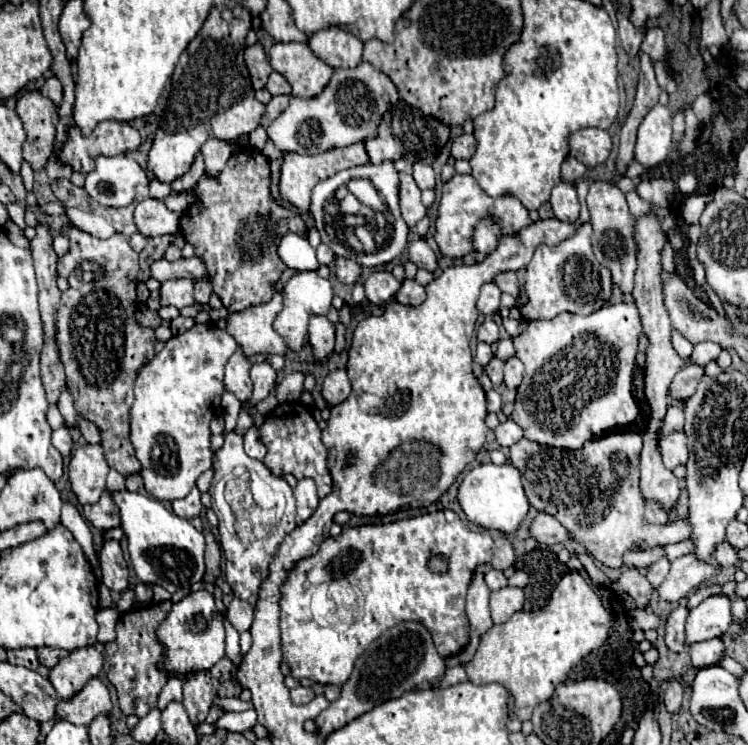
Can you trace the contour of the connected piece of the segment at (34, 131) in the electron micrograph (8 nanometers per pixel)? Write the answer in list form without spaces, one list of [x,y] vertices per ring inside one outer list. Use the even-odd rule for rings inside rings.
[[[25,92],[17,100],[17,116],[23,122],[27,140],[23,144],[23,158],[35,172],[43,170],[53,154],[57,106],[41,92]]]

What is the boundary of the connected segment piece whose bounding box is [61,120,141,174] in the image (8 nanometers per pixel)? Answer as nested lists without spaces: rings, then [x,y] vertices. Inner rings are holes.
[[[105,120],[93,130],[91,136],[83,136],[81,130],[73,126],[67,138],[67,146],[61,150],[61,162],[69,164],[81,174],[87,174],[95,168],[95,158],[127,154],[139,146],[141,134],[127,122]]]

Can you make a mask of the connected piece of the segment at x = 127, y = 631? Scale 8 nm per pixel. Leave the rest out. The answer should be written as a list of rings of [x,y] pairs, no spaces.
[[[159,602],[155,606],[141,606],[141,608],[121,614],[115,628],[117,640],[111,644],[105,644],[105,652],[111,664],[107,676],[109,676],[109,682],[117,688],[119,708],[127,716],[129,714],[135,714],[139,718],[147,716],[147,712],[157,706],[157,696],[167,682],[165,670],[157,668],[163,656],[163,648],[155,640],[155,626],[163,622],[163,618],[167,616],[167,610],[171,610],[171,602]]]

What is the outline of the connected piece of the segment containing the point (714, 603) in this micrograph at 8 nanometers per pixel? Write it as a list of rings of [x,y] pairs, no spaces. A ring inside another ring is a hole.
[[[711,596],[693,608],[685,624],[687,644],[719,638],[731,624],[731,600],[727,596]]]

